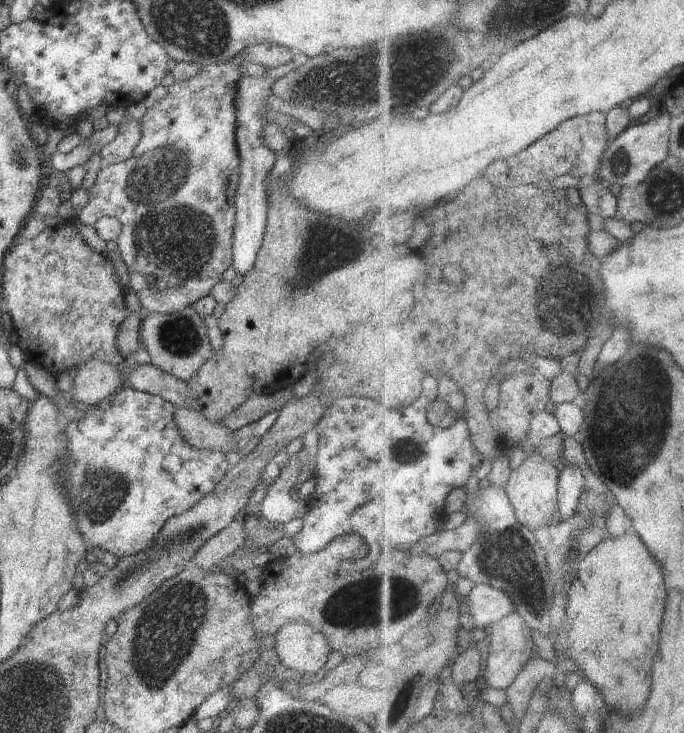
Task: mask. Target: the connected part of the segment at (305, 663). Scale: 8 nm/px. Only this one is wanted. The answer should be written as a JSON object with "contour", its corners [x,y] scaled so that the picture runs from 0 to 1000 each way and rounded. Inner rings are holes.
{"contour":[[[433,847],[411,854],[402,865],[402,888],[411,906],[425,918],[428,929],[444,925],[444,920],[465,924],[465,917],[475,917],[475,906],[484,891],[480,873],[468,861],[444,847]]]}

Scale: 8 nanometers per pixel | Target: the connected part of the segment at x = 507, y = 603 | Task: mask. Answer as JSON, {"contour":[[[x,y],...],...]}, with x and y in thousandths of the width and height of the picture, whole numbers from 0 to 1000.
{"contour":[[[718,797],[696,799],[687,819],[697,857],[716,855],[716,851],[722,851],[731,843],[757,836],[753,813]]]}

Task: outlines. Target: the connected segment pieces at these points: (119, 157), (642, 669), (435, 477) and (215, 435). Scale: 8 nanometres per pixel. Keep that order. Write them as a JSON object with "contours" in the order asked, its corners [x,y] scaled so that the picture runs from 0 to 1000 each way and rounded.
{"contours":[[[[183,158],[170,175],[174,177],[170,188],[154,196],[145,207],[151,225],[170,224],[193,216],[199,198],[206,194],[206,168],[199,166],[193,158]]],[[[924,719],[909,731],[880,738],[855,759],[833,809],[819,879],[827,895],[844,899],[849,924],[880,941],[895,969],[904,966],[909,975],[936,973],[956,940],[953,914],[977,819],[968,778]]],[[[503,540],[488,544],[475,558],[468,570],[463,572],[461,585],[466,591],[465,614],[462,621],[461,647],[462,667],[456,681],[450,685],[452,697],[443,704],[443,720],[437,727],[433,727],[427,737],[436,752],[442,756],[466,754],[472,752],[482,739],[497,730],[523,730],[532,739],[532,748],[529,756],[523,757],[518,763],[500,764],[497,767],[497,778],[500,779],[539,779],[547,767],[553,764],[580,764],[588,767],[595,759],[602,756],[601,750],[611,745],[611,741],[617,734],[623,734],[632,730],[640,729],[646,724],[640,712],[651,711],[654,708],[652,685],[655,685],[655,677],[661,674],[664,666],[670,663],[681,663],[693,647],[693,638],[700,638],[705,633],[706,623],[699,615],[699,611],[690,603],[690,589],[684,584],[684,576],[681,572],[671,572],[664,581],[656,585],[648,585],[639,581],[632,581],[629,573],[626,573],[626,551],[629,551],[629,543],[626,540],[617,540],[611,551],[582,562],[573,551],[569,555],[563,555],[554,551],[551,547],[538,544],[537,542]]],[[[257,555],[253,562],[259,585],[270,602],[285,613],[311,615],[322,613],[327,619],[351,610],[341,589],[330,583],[308,577],[301,569],[281,558]]]]}

